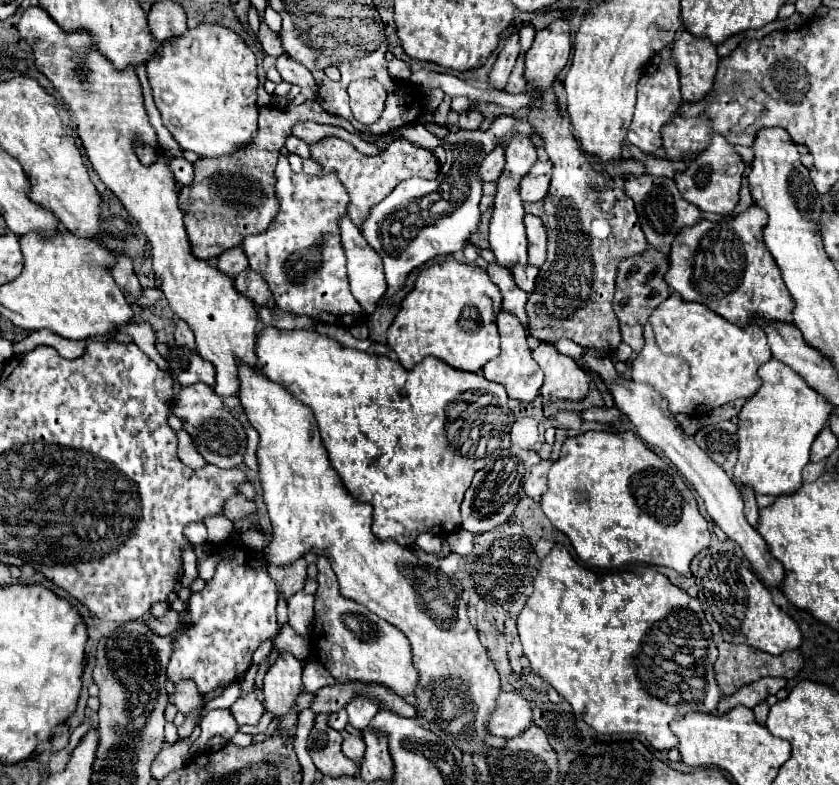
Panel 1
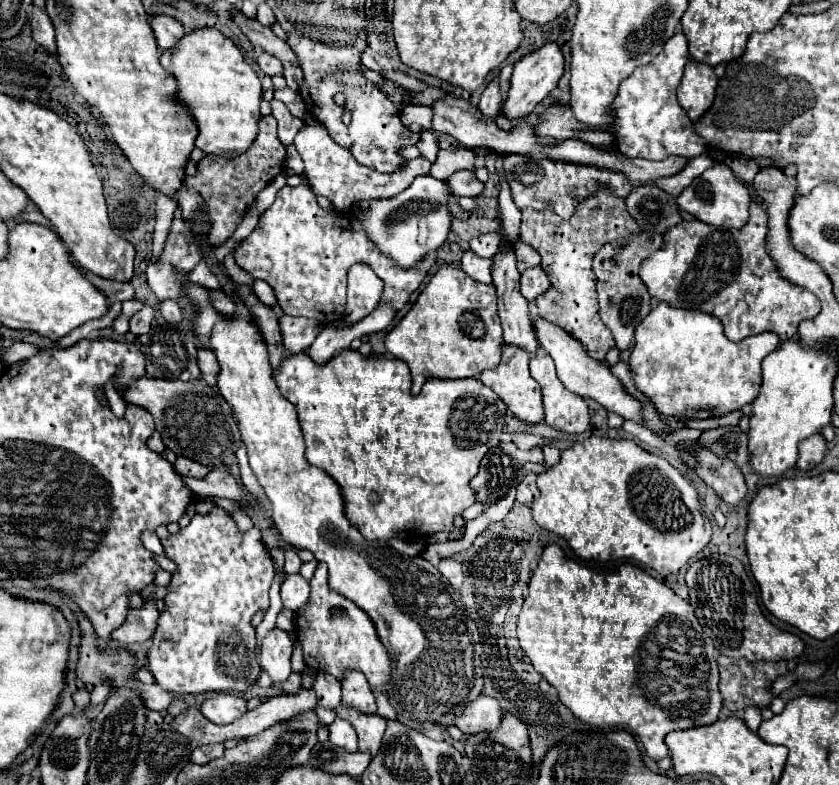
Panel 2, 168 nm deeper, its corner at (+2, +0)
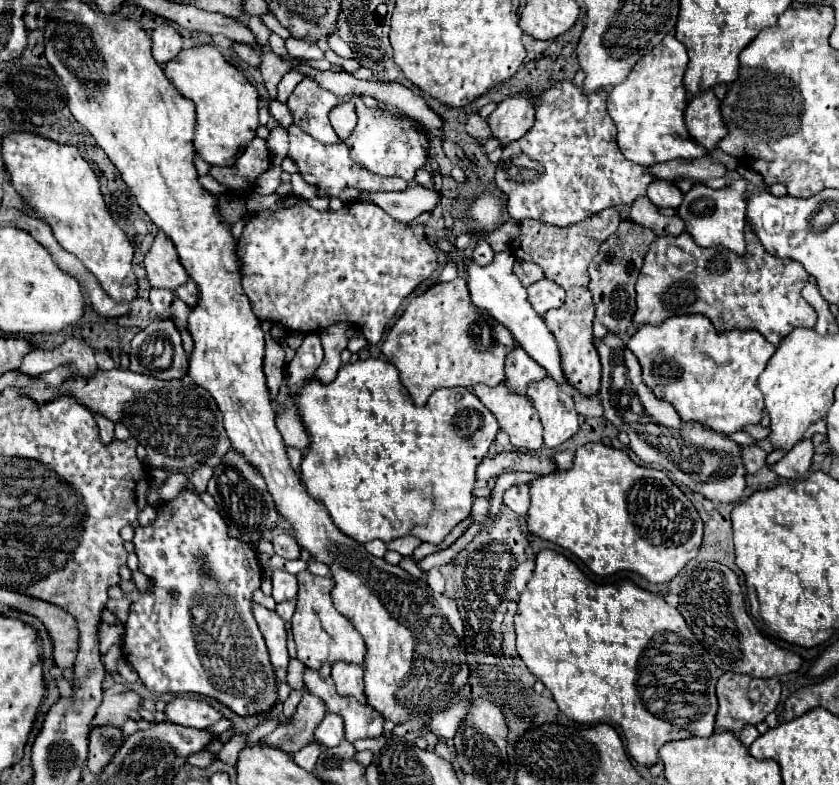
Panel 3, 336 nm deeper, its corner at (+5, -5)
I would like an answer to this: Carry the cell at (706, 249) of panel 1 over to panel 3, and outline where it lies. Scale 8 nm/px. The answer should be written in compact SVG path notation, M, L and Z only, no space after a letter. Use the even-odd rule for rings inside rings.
M746 225L746 259L722 245L700 247L686 231L680 235L656 237L644 257L644 265L636 281L638 303L634 327L646 323L658 325L674 315L700 313L712 321L718 333L728 333L734 329L754 329L762 333L774 347L778 347L778 343L792 329L814 327L816 311L800 295L802 287L808 281L808 273L804 273L804 267L796 265L796 261L792 259L770 255L756 237L756 231ZM668 247L678 247L680 251L684 251L690 257L688 267L674 265L666 257Z

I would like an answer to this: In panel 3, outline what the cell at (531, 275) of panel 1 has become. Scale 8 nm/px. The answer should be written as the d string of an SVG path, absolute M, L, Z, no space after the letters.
M540 279L532 283L528 289L528 301L538 315L544 315L548 309L560 307L564 303L564 289L552 283L550 279Z

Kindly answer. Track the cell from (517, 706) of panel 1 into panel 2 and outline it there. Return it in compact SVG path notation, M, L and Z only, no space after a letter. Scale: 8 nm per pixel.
M479 696L473 702L469 702L463 710L463 714L455 720L455 726L463 734L477 734L485 730L495 730L501 722L501 706L495 698Z

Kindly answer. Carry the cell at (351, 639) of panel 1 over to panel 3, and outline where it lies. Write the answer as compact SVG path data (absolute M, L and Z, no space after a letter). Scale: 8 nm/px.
M300 571L296 577L298 577L300 595L298 595L296 611L292 617L292 635L296 641L298 659L308 669L314 669L314 671L318 671L322 663L334 665L336 661L364 665L366 643L360 637L360 633L354 629L354 625L348 619L344 619L342 613L336 611L330 597L330 589L334 583L328 577L318 577L308 571Z

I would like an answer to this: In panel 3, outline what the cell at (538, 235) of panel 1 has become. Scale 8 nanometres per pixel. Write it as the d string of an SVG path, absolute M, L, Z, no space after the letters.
M516 261L516 263L514 263L514 275L520 279L520 283L522 283L524 287L528 287L528 285L532 285L534 281L538 281L538 279L544 277L542 269L536 267L534 263L528 263L528 261Z

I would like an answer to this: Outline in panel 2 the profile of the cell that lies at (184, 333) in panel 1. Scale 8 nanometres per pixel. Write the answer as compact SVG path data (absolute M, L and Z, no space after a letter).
M165 300L165 302L159 302L159 312L163 314L163 318L169 322L169 324L179 324L181 322L181 308L175 300Z

